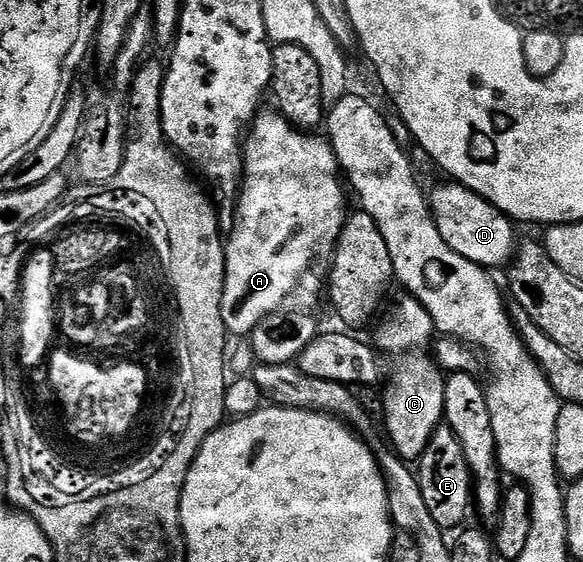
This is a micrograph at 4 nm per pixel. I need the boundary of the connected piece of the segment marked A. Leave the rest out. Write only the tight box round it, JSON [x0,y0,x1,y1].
[222,112,350,335]

